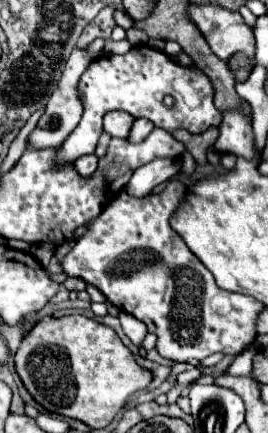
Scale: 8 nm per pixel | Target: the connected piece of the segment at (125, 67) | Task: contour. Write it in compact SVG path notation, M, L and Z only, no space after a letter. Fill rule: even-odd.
M146 44L130 48L124 56L102 56L94 60L80 78L80 98L84 114L74 132L60 146L60 158L74 164L80 156L92 154L100 132L102 116L110 110L124 110L134 118L148 118L154 126L164 130L184 128L190 134L202 134L210 126L222 122L222 114L214 106L214 86L210 78L198 68L184 68L168 54ZM164 96L172 96L174 104L166 106Z

